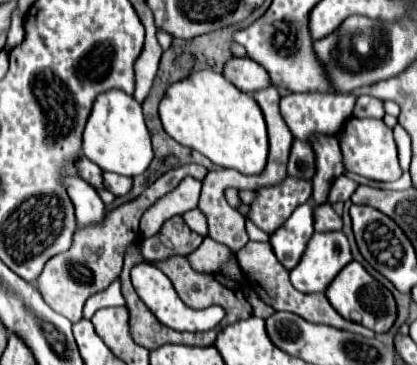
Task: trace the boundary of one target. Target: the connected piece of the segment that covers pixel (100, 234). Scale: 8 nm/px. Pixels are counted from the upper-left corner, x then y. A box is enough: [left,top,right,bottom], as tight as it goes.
[38,164,206,322]

